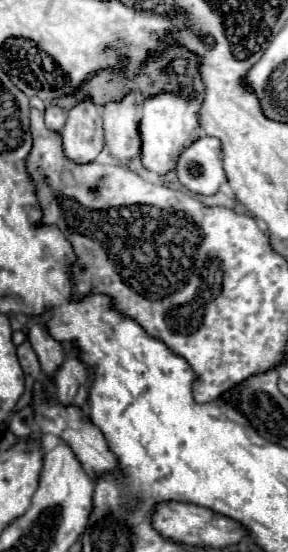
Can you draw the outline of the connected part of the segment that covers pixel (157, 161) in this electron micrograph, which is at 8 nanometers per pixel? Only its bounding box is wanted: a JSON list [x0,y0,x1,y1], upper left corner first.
[141,58,205,174]

